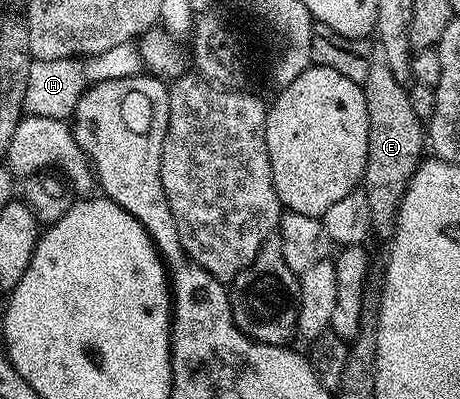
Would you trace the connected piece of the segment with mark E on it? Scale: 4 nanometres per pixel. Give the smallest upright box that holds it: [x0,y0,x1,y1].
[361,43,425,239]

